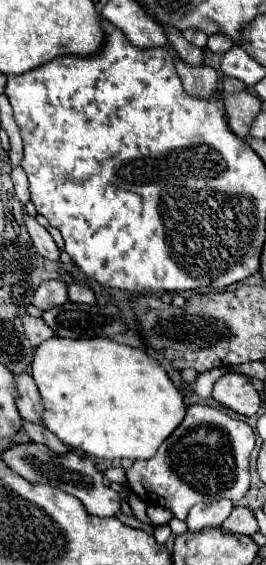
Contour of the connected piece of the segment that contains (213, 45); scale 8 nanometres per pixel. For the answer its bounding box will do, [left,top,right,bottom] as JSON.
[208,35,232,53]

